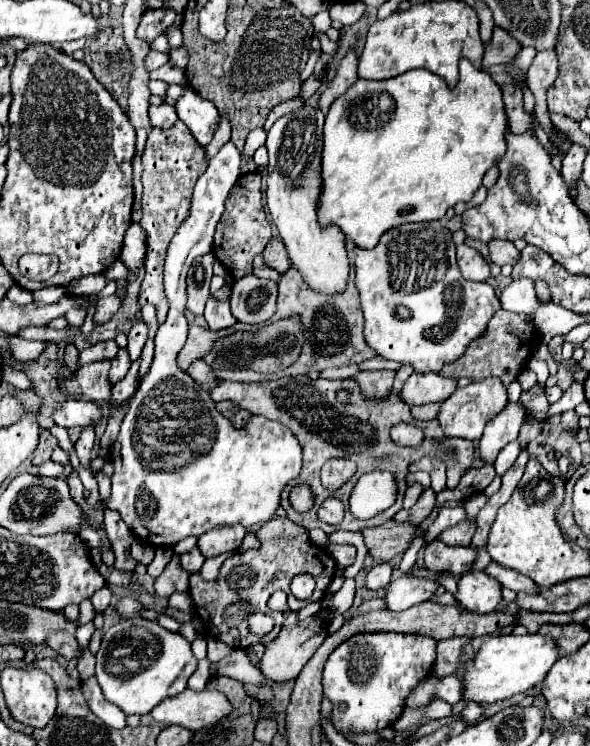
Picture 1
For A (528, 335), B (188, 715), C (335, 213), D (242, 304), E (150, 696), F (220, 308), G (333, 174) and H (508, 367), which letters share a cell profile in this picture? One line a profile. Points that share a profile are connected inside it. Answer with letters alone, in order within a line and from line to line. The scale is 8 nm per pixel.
A H
B
C G
D
E
F

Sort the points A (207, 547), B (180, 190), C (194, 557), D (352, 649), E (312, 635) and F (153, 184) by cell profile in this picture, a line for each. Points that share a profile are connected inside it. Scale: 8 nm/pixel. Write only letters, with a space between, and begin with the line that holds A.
A
B F
C
D
E

